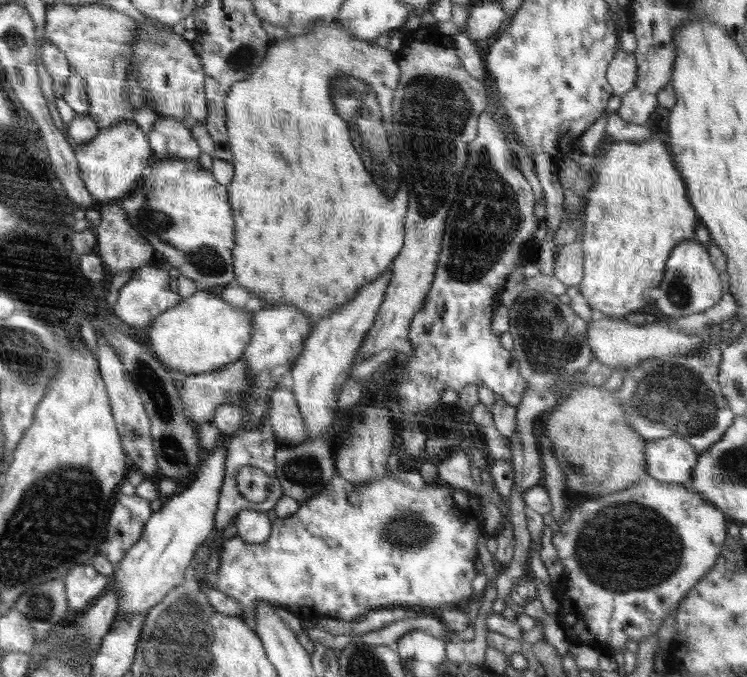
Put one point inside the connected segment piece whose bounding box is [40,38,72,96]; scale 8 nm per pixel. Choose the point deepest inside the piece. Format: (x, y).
(56, 64)

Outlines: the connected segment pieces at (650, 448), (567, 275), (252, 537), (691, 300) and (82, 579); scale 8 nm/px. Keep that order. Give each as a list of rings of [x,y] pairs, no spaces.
[[[678,435],[645,443],[646,476],[672,484],[688,484],[698,455],[695,448]]]
[[[581,241],[559,247],[553,275],[566,286],[576,286],[583,279],[583,250]]]
[[[242,509],[234,520],[236,537],[250,545],[260,545],[270,537],[271,523],[266,511]]]
[[[686,240],[676,245],[670,253],[660,286],[651,290],[651,299],[664,319],[673,320],[712,308],[720,300],[724,285],[725,278],[712,264],[707,248],[698,240]]]
[[[91,564],[78,565],[63,578],[67,601],[72,610],[87,609],[107,591],[108,577],[100,574]]]

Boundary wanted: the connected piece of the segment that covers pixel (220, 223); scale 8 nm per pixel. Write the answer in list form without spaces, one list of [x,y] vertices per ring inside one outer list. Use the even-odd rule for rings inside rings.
[[[164,159],[154,163],[147,168],[138,188],[119,202],[132,228],[155,248],[157,255],[163,256],[182,276],[193,280],[198,291],[216,292],[235,283],[232,254],[235,232],[228,186],[220,184],[198,159]]]

